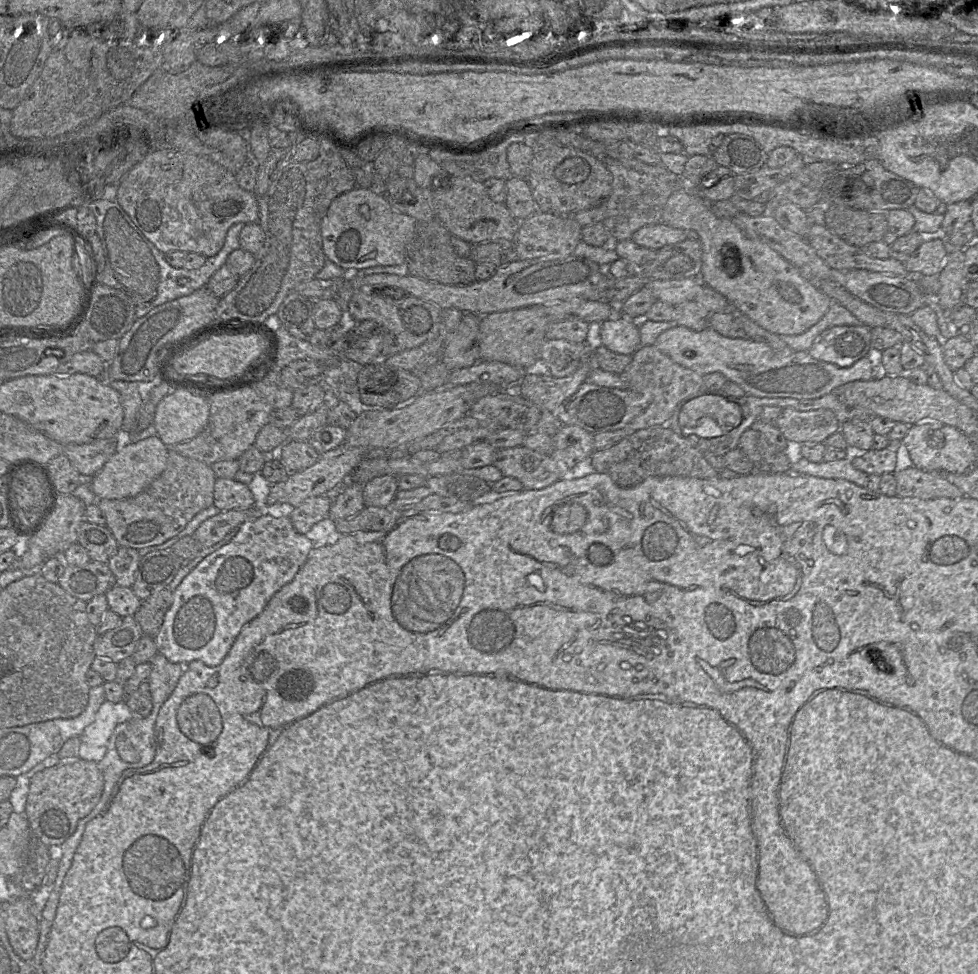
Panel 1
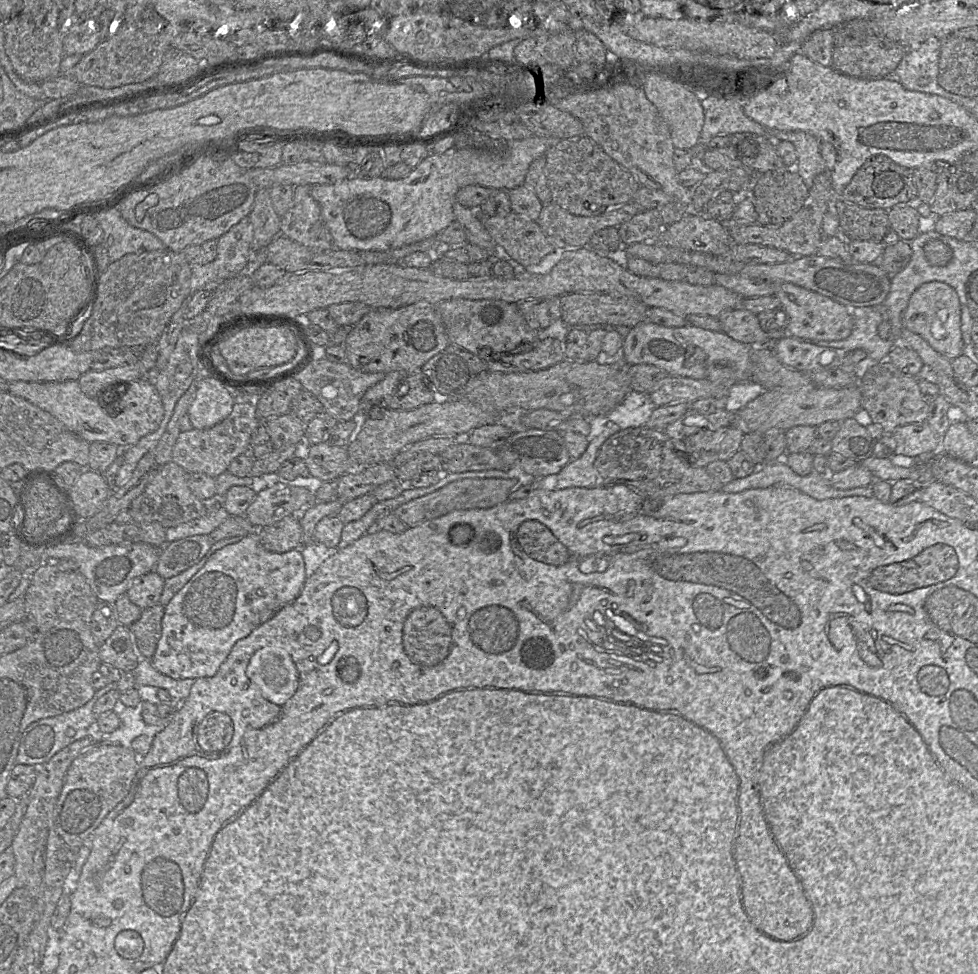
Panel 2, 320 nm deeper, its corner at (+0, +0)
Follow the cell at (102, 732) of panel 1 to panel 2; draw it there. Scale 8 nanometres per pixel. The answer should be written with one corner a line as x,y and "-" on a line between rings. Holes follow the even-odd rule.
118,700
113,711
118,714
120,725
114,732
104,735
101,743
131,748
132,741
143,733
146,726
141,710
141,702
135,707
127,707

